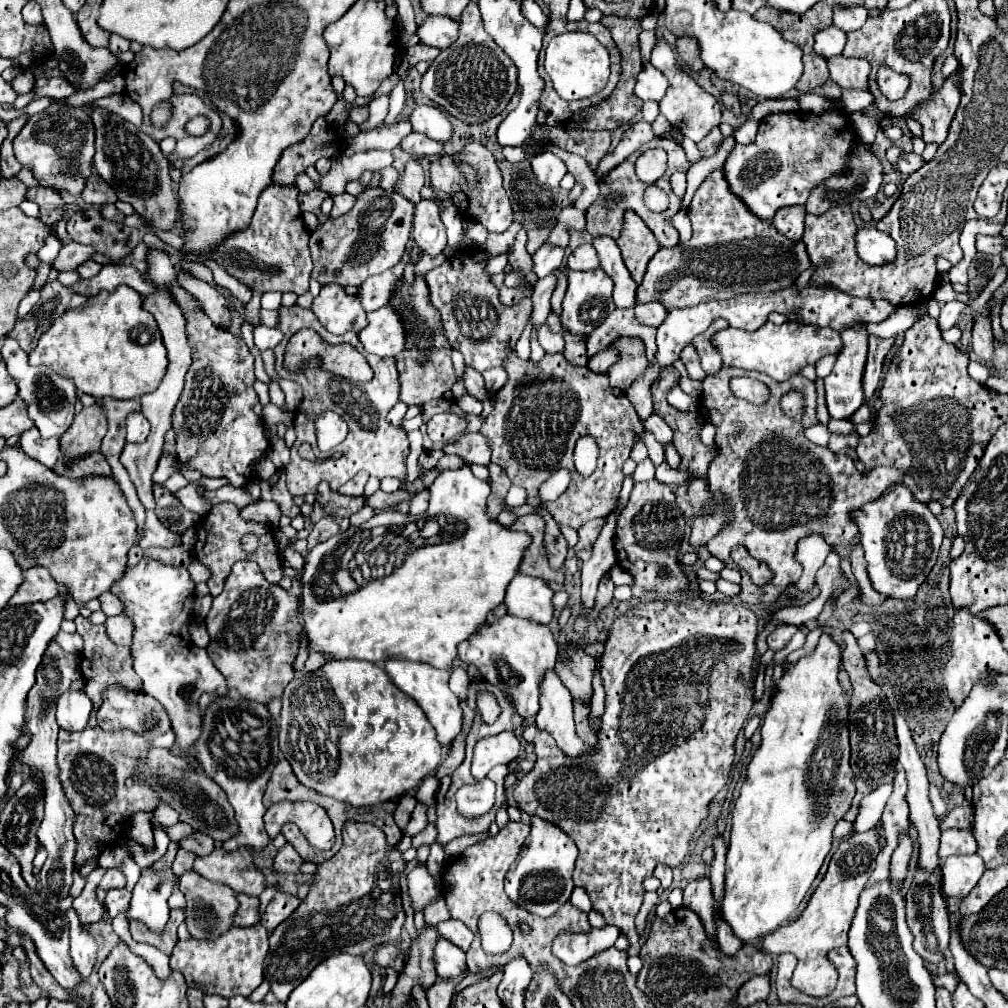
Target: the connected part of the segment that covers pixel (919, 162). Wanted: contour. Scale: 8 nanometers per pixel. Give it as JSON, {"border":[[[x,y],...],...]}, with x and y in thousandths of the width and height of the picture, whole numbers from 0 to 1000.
{"border":[[[896,151],[894,155],[892,155],[892,159],[888,161],[888,167],[892,169],[892,171],[896,171],[896,173],[906,173],[908,169],[912,169],[916,165],[916,157],[914,155],[910,155],[910,153],[900,153],[900,151]]]}

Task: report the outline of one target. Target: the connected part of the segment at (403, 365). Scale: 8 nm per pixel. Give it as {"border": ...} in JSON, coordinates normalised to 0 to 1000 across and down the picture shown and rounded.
{"border":[[[412,272],[410,282],[398,276],[396,284],[386,296],[386,304],[398,313],[402,321],[402,347],[398,353],[392,353],[398,381],[396,397],[404,403],[418,403],[426,397],[438,395],[439,389],[453,379],[453,373],[447,361],[447,341],[441,337],[441,329],[438,329],[438,312],[426,300],[426,286],[422,286],[422,276]]]}

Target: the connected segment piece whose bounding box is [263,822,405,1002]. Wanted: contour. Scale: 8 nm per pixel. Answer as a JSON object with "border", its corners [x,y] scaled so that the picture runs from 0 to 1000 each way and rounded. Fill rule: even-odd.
{"border":[[[356,815],[342,817],[338,843],[328,853],[316,857],[305,891],[267,929],[269,938],[261,966],[277,994],[285,994],[287,986],[318,952],[336,944],[358,948],[396,931],[402,915],[396,885],[400,861],[402,855],[396,843],[386,841],[376,821]]]}

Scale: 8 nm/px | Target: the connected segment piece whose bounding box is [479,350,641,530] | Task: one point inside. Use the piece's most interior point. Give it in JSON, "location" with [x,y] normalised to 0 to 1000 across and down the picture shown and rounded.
{"location":[541,403]}

